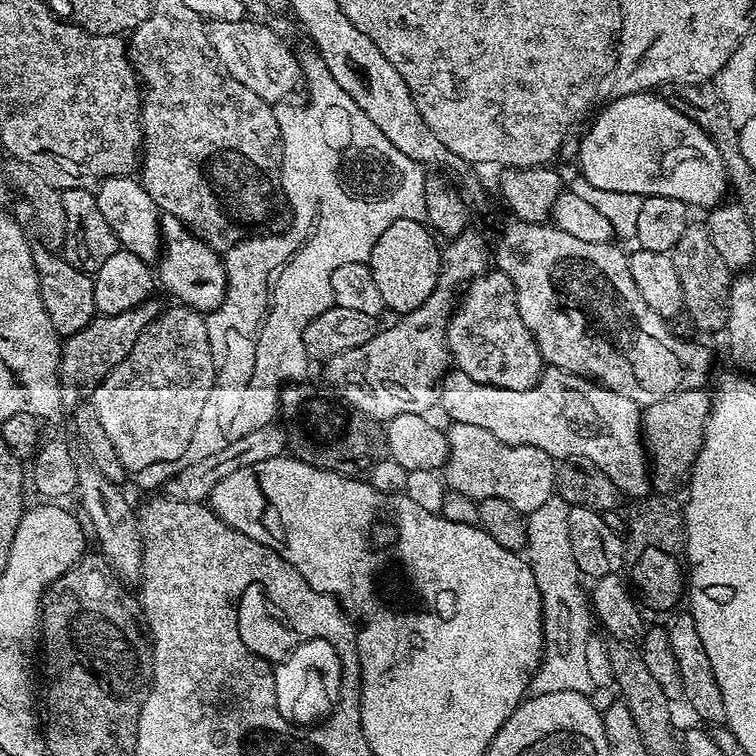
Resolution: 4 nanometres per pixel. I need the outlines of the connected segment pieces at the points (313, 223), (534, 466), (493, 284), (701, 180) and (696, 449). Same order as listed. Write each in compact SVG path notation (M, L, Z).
M313 62L306 68L306 88L308 97L305 104L281 102L275 105L274 111L278 130L284 147L284 161L280 171L280 181L284 187L284 198L287 207L292 208L292 216L296 219L296 228L284 232L281 236L249 235L241 244L234 245L223 253L224 269L228 275L226 298L220 308L207 313L208 337L210 350L216 367L216 381L210 390L210 398L206 398L206 406L202 406L202 414L198 418L198 426L194 426L194 438L190 438L190 446L186 446L186 454L174 462L154 462L146 466L146 470L138 470L134 480L148 494L163 489L174 474L178 474L186 466L194 462L202 462L202 458L210 458L210 454L218 454L230 446L230 442L238 442L252 430L273 423L277 419L276 407L280 404L280 387L287 380L300 380L308 372L310 357L304 345L306 326L318 314L333 307L334 301L330 290L330 274L338 270L338 266L346 266L346 262L367 264L374 250L374 242L399 220L423 221L427 214L424 182L425 165L414 162L414 158L396 158L392 160L392 168L338 168L340 160L336 158L336 148L326 144L326 138L320 138L316 128L316 104L338 104L340 98L330 98L322 94L342 94L334 88L334 78L330 70L319 62Z
M452 422L447 425L448 461L445 462L442 475L445 485L458 494L466 494L477 502L486 498L506 498L514 510L522 513L533 512L542 506L554 494L556 487L557 461L547 456L534 446L510 446L506 442L498 442L490 430L482 430L482 426L466 426L466 422Z
M499 270L477 276L463 289L448 319L448 350L451 363L474 378L474 382L506 390L526 390L534 386L546 367L530 330L526 330L526 322L522 322L522 314L518 314L514 282Z
M649 90L607 101L609 104L597 114L596 121L588 128L588 133L582 138L579 137L579 175L598 190L642 197L678 198L693 209L711 210L717 207L727 197L724 195L729 195L730 192L728 167L722 162L722 154L718 154L718 146L714 146L712 138L694 122L690 122L686 114L674 110L674 106L670 106L670 102L663 95L656 95L660 94Z
M704 388L698 390L682 390L678 394L670 394L658 402L647 405L642 412L642 440L646 445L648 463L650 465L650 484L657 493L676 494L676 492L687 485L694 462L702 450L704 431L708 415L712 409L712 396Z

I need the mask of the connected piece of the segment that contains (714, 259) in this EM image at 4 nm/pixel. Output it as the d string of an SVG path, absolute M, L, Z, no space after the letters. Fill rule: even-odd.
M696 222L689 223L686 234L678 238L670 255L678 270L678 282L682 282L684 311L692 315L701 333L712 332L715 328L723 329L728 319L728 293L734 273L726 266L726 262L722 262L718 250L714 250L714 242L710 242L707 227L700 225L699 228Z

